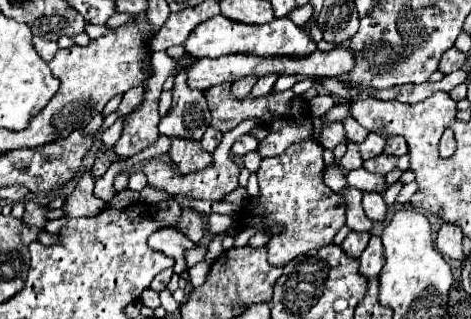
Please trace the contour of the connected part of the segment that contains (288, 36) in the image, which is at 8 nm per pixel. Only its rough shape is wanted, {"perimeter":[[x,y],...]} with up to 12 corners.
{"perimeter":[[214,16],[184,50],[226,54],[308,56],[316,42],[290,18],[246,26]]}

